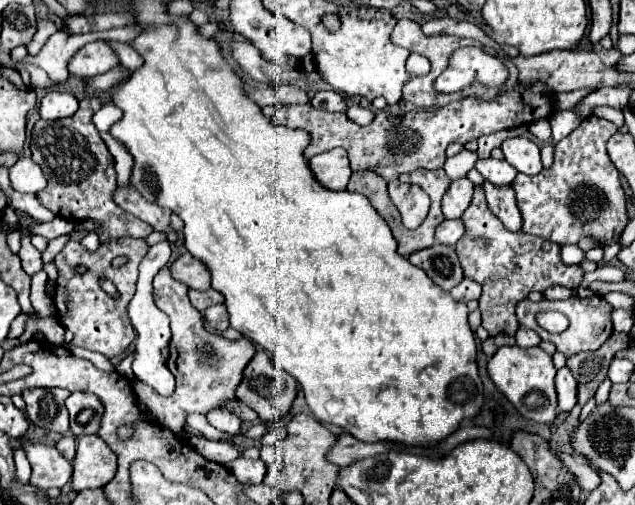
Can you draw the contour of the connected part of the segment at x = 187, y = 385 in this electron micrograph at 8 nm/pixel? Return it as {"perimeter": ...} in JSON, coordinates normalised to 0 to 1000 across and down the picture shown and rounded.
{"perimeter":[[[265,527],[255,531],[243,550],[243,598],[246,606],[265,622],[271,673],[268,673],[268,709],[265,729],[277,749],[277,772],[268,784],[252,784],[243,768],[224,764],[220,752],[208,752],[208,768],[217,784],[217,796],[233,808],[246,832],[274,851],[287,855],[293,844],[293,828],[299,820],[328,820],[337,808],[346,808],[350,796],[372,792],[372,768],[381,756],[384,729],[403,701],[394,673],[356,673],[353,665],[334,661],[321,650],[321,626],[299,602],[296,570],[287,558],[268,550]]]}

